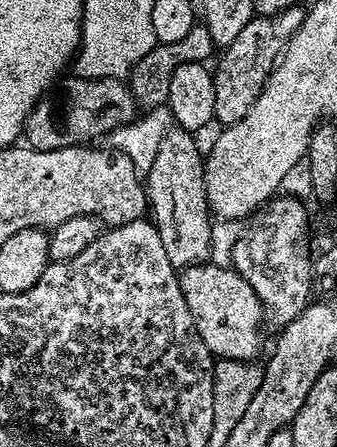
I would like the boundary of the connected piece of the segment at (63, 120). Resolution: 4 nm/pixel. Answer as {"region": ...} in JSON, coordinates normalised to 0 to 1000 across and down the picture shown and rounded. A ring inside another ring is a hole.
{"region":[[[585,54],[570,60],[564,72],[552,72],[552,81],[540,81],[540,89],[466,98],[466,103],[392,154],[386,168],[392,201],[377,192],[383,188],[377,181],[338,174],[181,172],[172,190],[145,201],[131,217],[116,219],[101,233],[101,242],[83,253],[83,264],[71,271],[68,315],[92,327],[98,336],[169,336],[172,331],[246,327],[270,320],[270,309],[297,309],[306,300],[309,306],[329,302],[332,293],[350,289],[353,282],[374,282],[407,262],[404,219],[427,235],[427,242],[484,239],[499,226],[504,177],[516,172],[516,159],[528,154],[528,143],[576,143],[579,139],[614,141],[620,136],[617,128],[623,128],[629,119],[635,119],[635,105],[629,101],[623,72],[605,56]]]}

